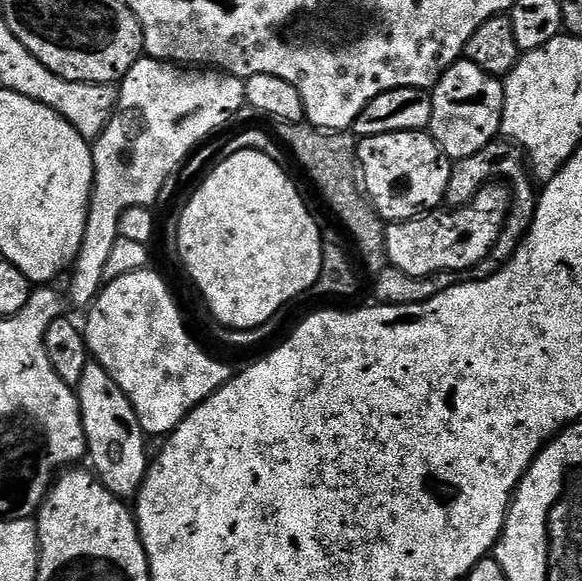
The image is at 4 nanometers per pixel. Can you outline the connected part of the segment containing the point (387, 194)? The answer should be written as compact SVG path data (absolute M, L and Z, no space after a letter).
M425 131L363 136L356 144L356 160L360 165L360 180L364 185L365 195L383 221L410 220L413 216L421 216L437 209L446 199L452 164L438 149L438 143Z

